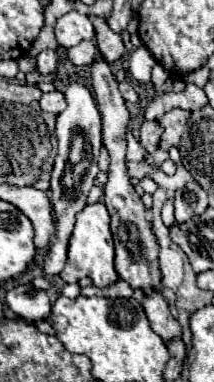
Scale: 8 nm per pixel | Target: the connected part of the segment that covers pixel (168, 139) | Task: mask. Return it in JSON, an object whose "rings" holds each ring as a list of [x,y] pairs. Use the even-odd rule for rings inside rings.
{"rings":[[[175,108],[175,110],[167,112],[167,114],[159,120],[159,122],[165,126],[165,132],[163,132],[161,142],[159,142],[159,146],[161,146],[163,150],[169,150],[169,146],[179,146],[179,138],[181,138],[181,134],[183,134],[183,130],[185,130],[187,118],[189,118],[189,112],[187,112],[187,110]]]}

